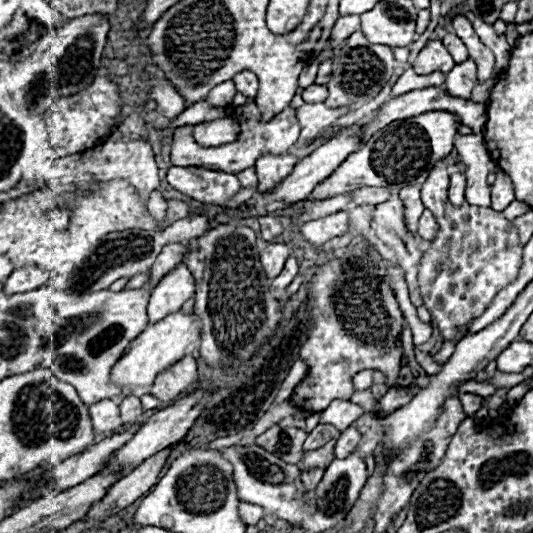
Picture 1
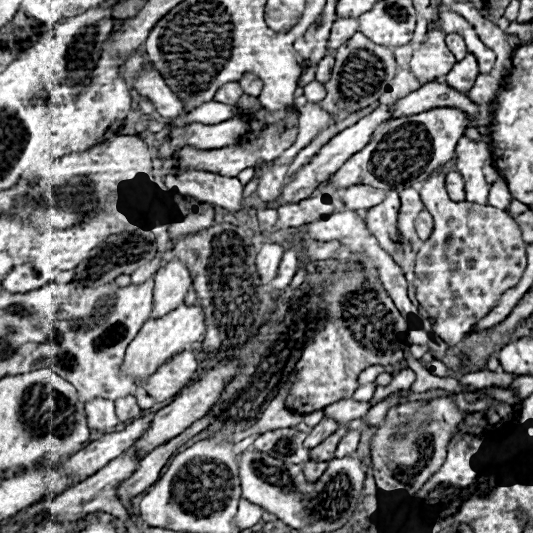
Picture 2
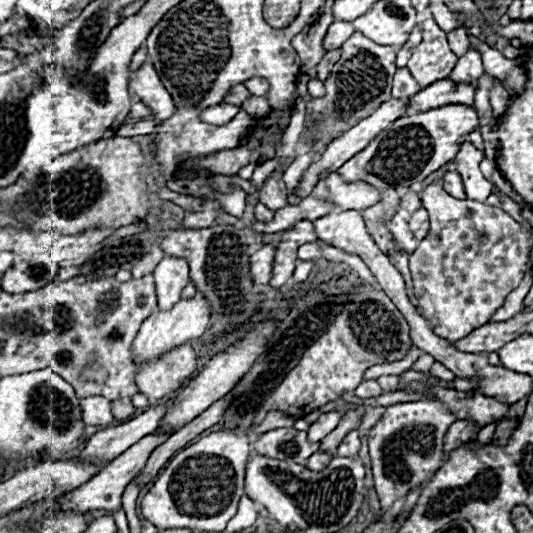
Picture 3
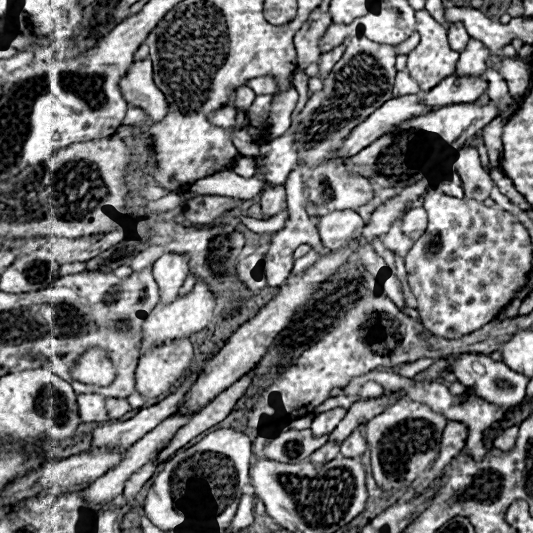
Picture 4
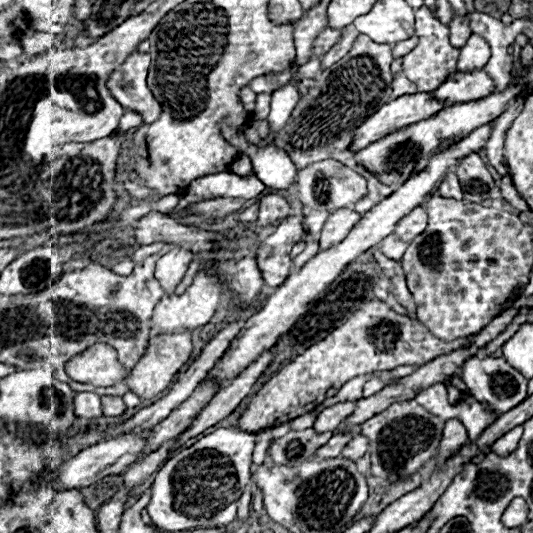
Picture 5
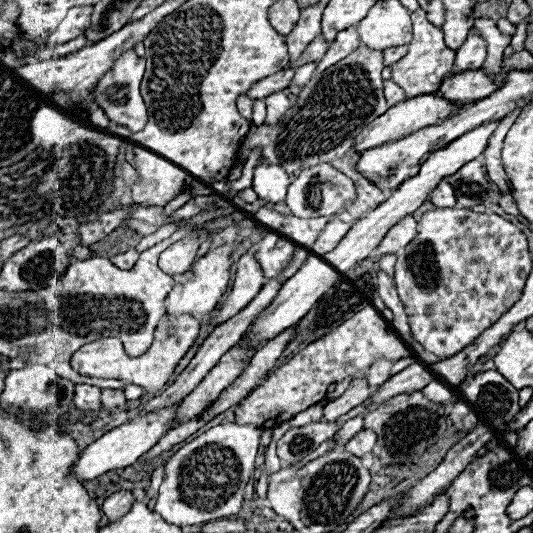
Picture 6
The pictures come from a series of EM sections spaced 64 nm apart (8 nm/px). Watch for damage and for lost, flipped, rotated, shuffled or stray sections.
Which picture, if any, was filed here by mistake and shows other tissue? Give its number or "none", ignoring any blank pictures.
none

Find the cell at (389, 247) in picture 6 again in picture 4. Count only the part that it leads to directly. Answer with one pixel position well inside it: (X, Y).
(415, 223)

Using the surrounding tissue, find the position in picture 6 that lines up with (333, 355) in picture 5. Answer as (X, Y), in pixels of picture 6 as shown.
(337, 349)

